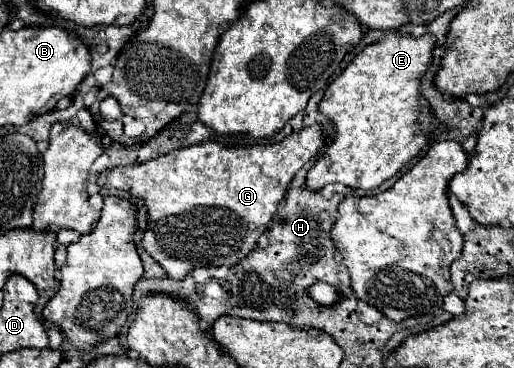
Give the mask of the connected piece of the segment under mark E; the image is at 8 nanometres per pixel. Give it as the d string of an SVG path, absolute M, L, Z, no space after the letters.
M389 33L381 41L367 45L345 69L343 73L327 87L323 99L319 101L319 111L335 125L335 139L327 147L323 161L321 157L307 173L307 189L319 191L329 183L341 183L351 189L375 189L387 179L395 177L401 167L405 167L427 143L431 129L437 127L433 119L431 105L423 95L419 95L419 77L425 73L433 57L435 39L423 35L413 39L401 33Z

